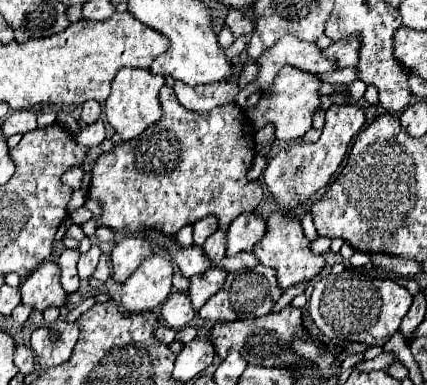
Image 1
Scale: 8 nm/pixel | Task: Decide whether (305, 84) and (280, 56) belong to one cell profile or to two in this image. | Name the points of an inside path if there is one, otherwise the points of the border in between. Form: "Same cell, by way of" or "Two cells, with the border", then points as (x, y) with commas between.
Two cells, with the border (262, 92), (271, 88), (279, 71), (286, 66), (295, 67), (295, 69), (317, 75)

